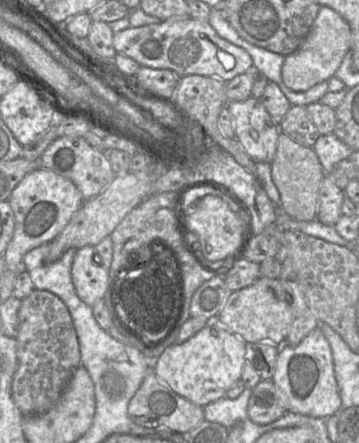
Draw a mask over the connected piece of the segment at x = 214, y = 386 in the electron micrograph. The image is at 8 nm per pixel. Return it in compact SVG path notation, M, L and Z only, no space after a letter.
M218 319L207 325L182 344L168 346L152 361L156 376L183 398L204 407L225 397L227 391L241 379L248 344L220 324Z

